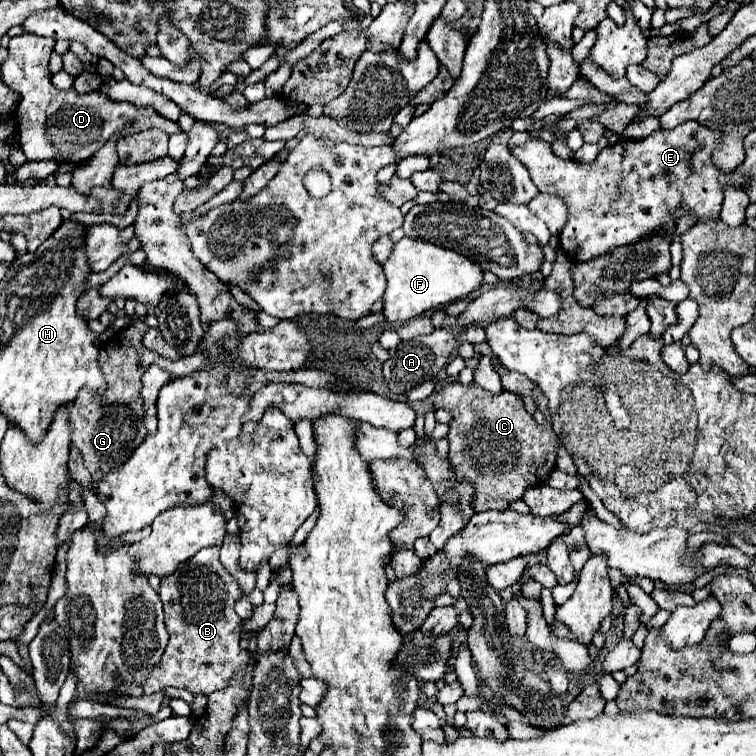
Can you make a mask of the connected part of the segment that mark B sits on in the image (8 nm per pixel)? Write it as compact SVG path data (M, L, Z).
M218 546L200 550L188 564L180 564L172 576L164 576L160 580L158 596L164 604L164 622L170 642L160 664L144 680L144 694L176 686L190 690L194 696L208 696L214 690L226 688L236 672L244 672L250 654L240 648L242 618L234 612L234 602L242 596L242 588L220 564Z

